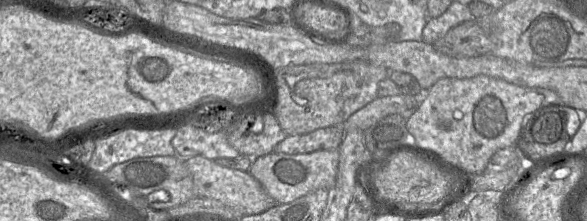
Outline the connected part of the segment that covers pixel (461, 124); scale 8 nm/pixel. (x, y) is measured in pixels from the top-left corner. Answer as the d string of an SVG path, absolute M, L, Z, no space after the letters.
M486 75L466 79L441 78L428 89L424 101L406 120L406 128L416 145L432 149L445 160L479 175L484 172L496 151L516 143L524 118L542 108L543 100L544 96L535 89Z

